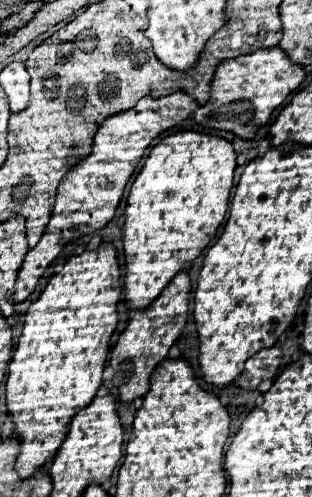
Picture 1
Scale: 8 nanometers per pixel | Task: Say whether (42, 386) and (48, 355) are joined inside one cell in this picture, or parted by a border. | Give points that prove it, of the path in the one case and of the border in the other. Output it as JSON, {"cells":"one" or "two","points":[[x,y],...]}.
{"cells":"one","points":[[41,382]]}

